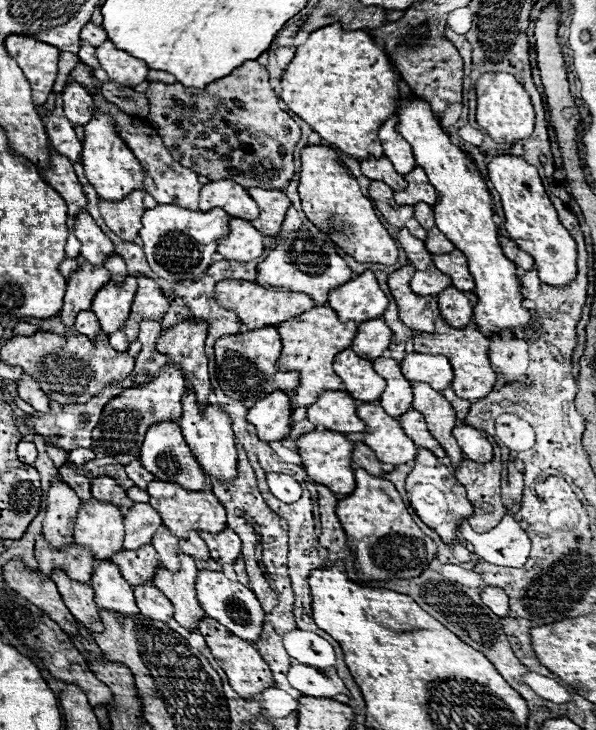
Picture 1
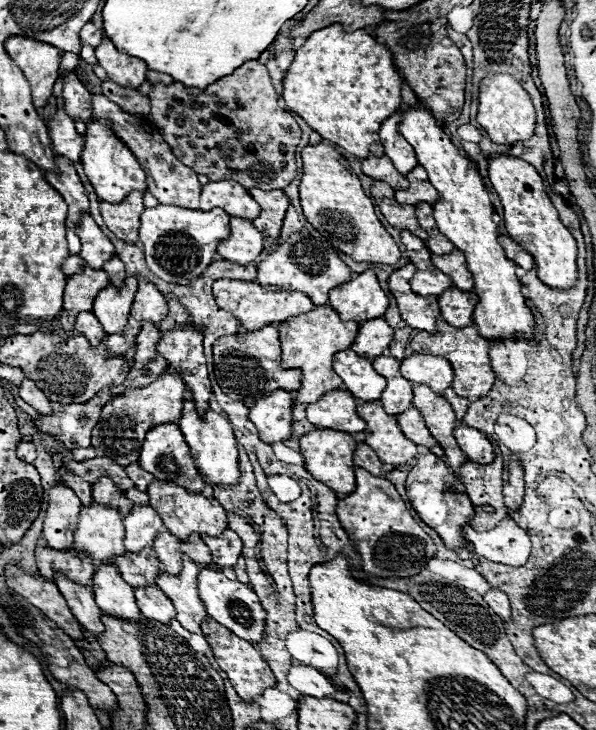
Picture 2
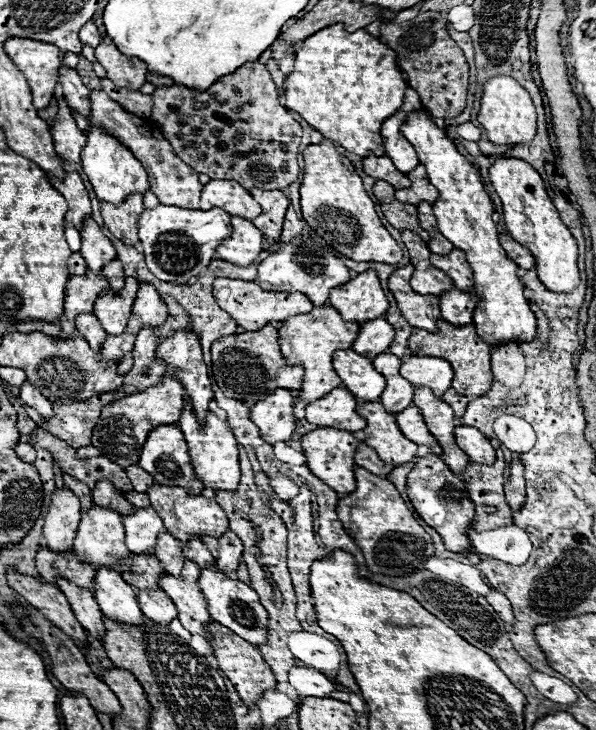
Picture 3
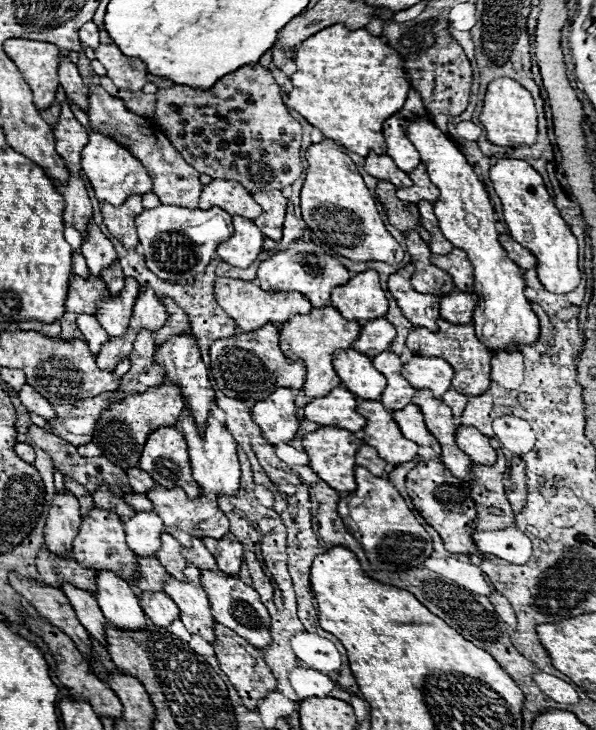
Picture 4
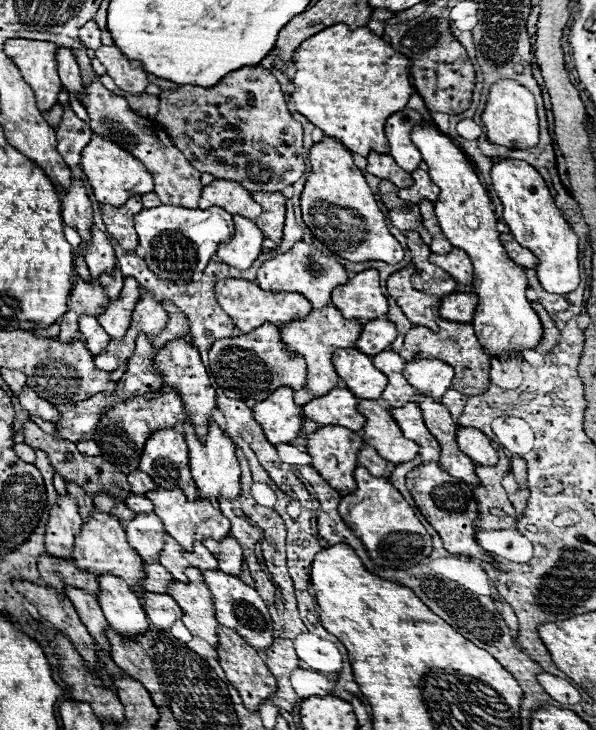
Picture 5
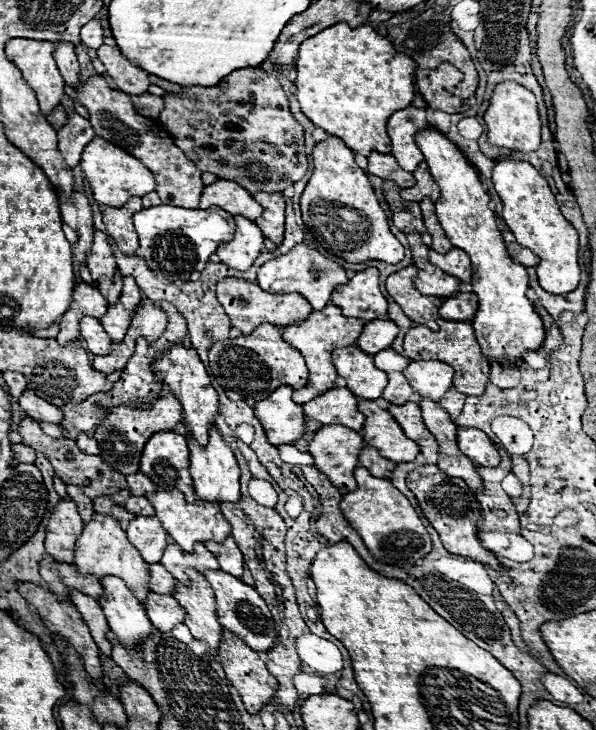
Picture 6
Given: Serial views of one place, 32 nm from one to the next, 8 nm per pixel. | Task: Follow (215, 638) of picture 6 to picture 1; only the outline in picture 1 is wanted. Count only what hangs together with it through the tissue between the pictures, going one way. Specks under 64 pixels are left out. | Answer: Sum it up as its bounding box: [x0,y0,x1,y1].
[154,552,204,630]

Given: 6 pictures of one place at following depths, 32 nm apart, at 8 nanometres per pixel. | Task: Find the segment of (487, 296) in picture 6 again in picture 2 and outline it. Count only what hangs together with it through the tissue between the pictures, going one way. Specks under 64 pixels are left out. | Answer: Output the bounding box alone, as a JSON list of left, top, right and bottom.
[398,102,534,340]

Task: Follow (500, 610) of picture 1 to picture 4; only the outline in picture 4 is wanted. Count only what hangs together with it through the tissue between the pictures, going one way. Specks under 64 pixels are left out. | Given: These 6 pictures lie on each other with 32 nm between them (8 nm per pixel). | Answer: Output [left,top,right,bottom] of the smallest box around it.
[488,592,516,628]

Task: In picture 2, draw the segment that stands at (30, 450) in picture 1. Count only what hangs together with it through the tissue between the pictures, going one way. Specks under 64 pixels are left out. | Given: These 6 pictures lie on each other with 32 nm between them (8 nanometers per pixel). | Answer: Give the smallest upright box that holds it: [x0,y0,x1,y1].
[18,442,36,464]

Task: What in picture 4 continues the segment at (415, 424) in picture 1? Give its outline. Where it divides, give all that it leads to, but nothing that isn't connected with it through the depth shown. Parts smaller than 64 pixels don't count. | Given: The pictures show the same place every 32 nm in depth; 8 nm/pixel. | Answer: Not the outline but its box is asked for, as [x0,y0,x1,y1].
[392,404,440,454]

